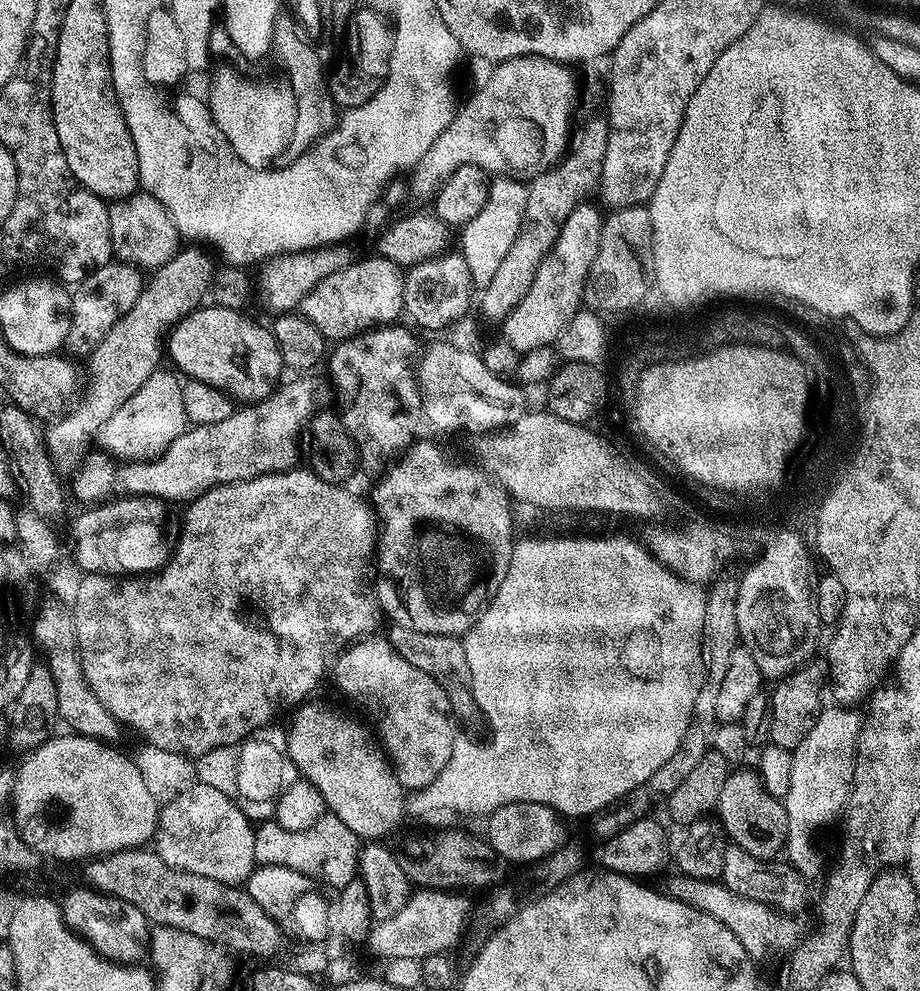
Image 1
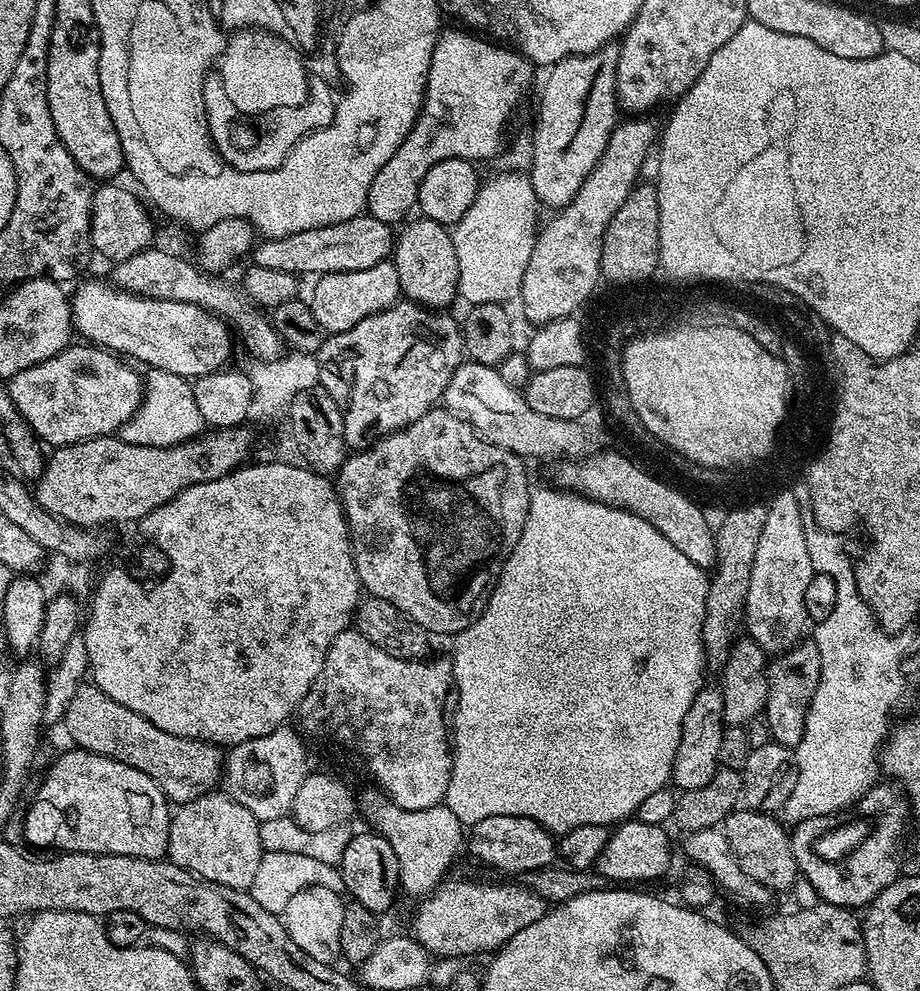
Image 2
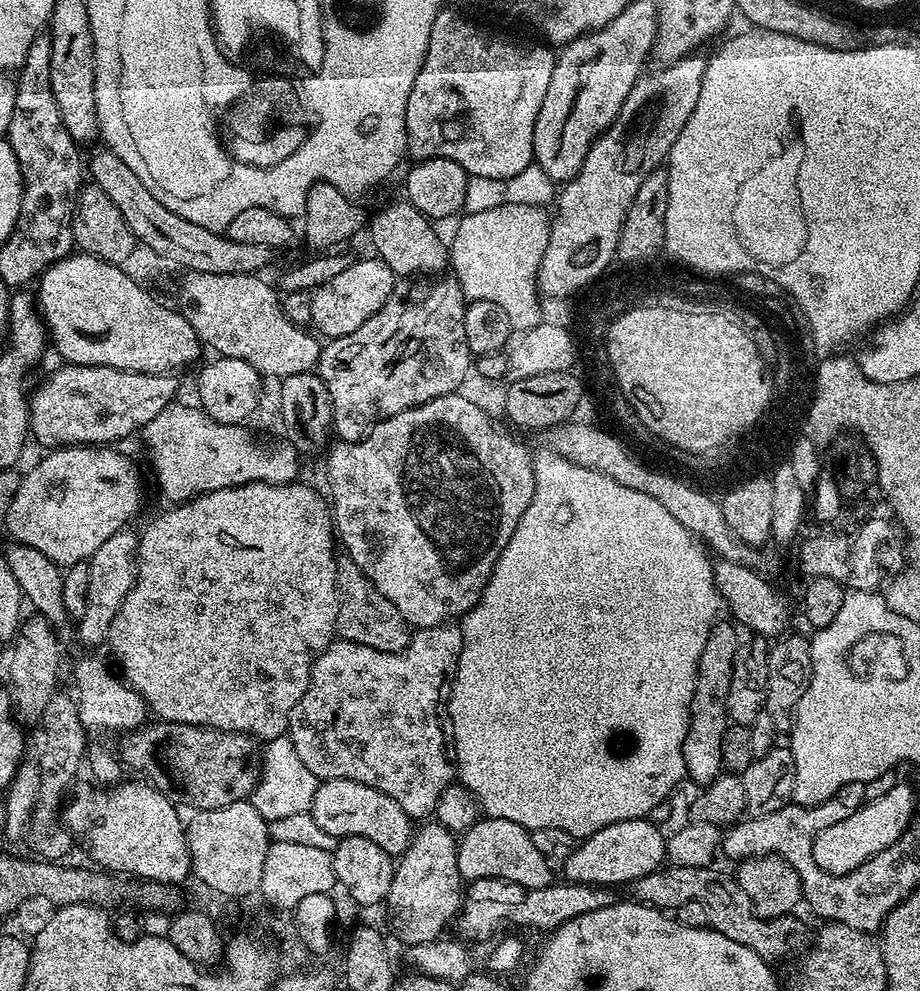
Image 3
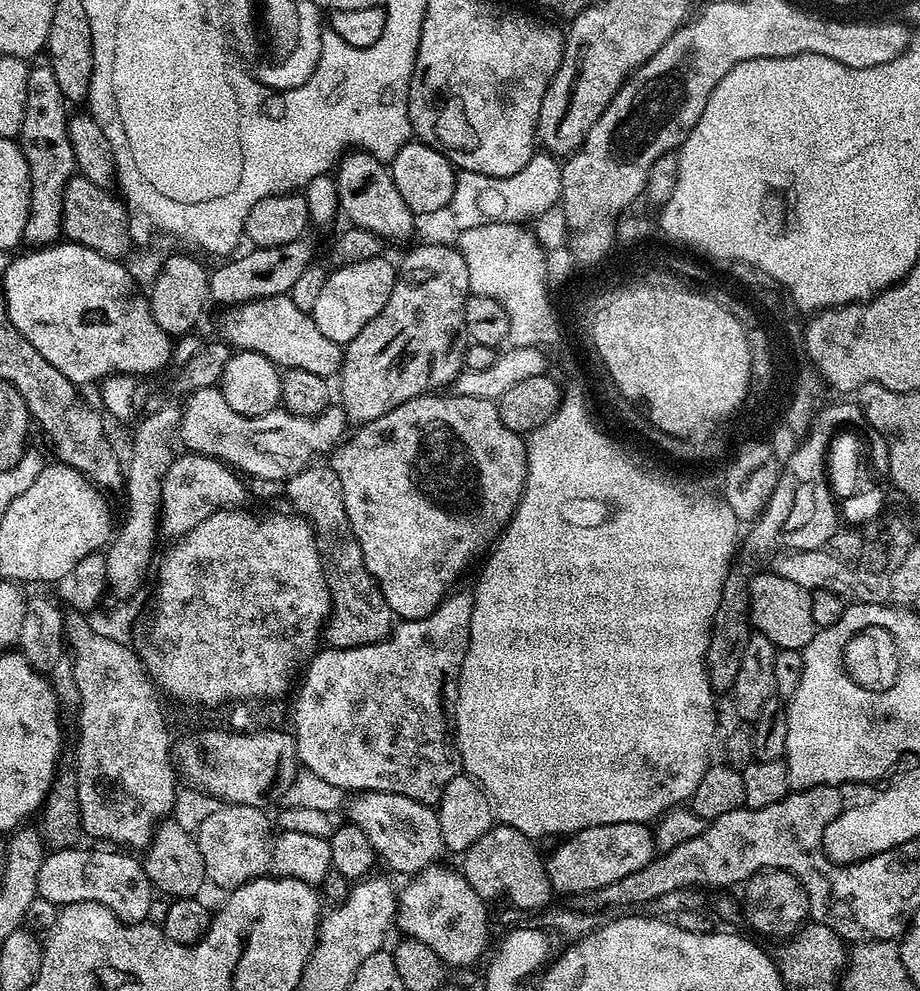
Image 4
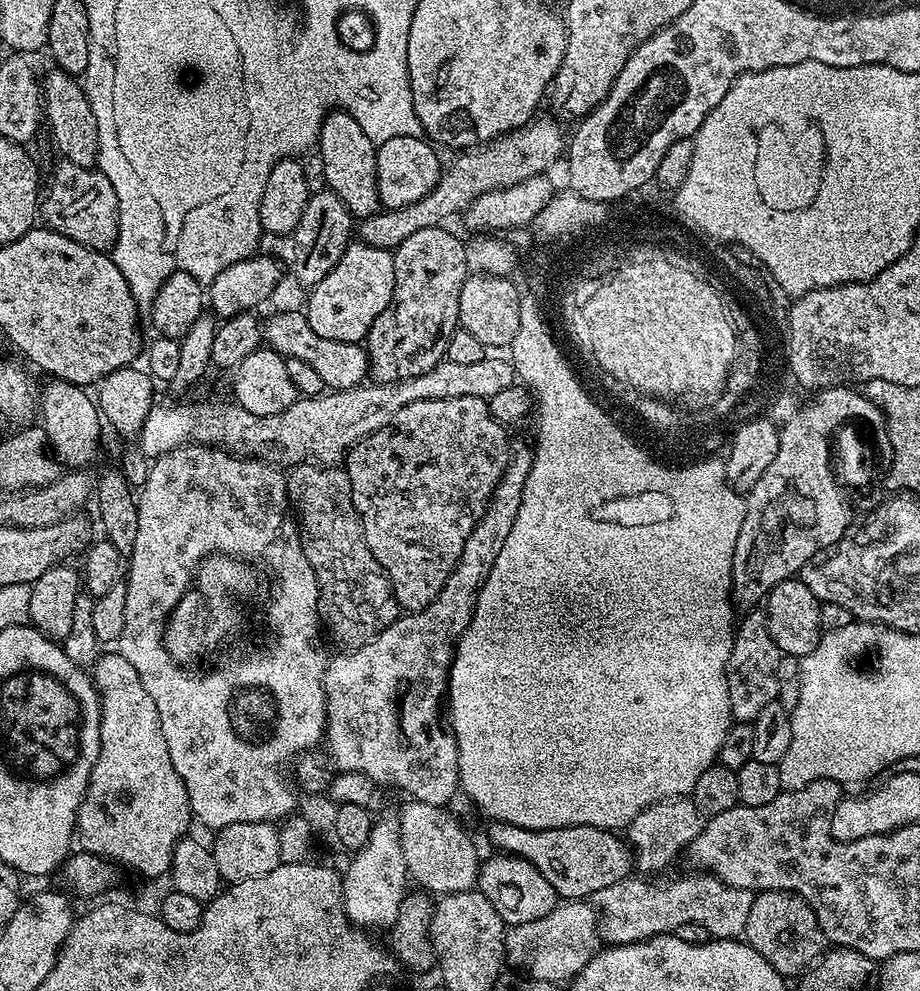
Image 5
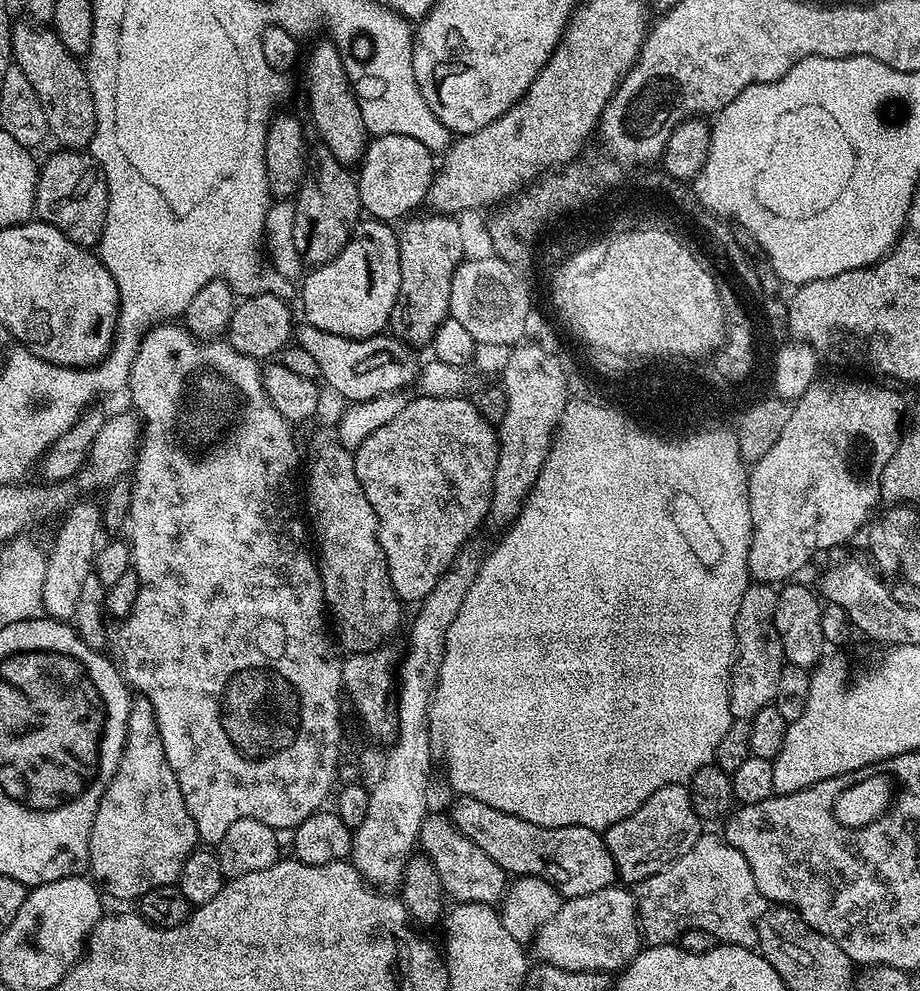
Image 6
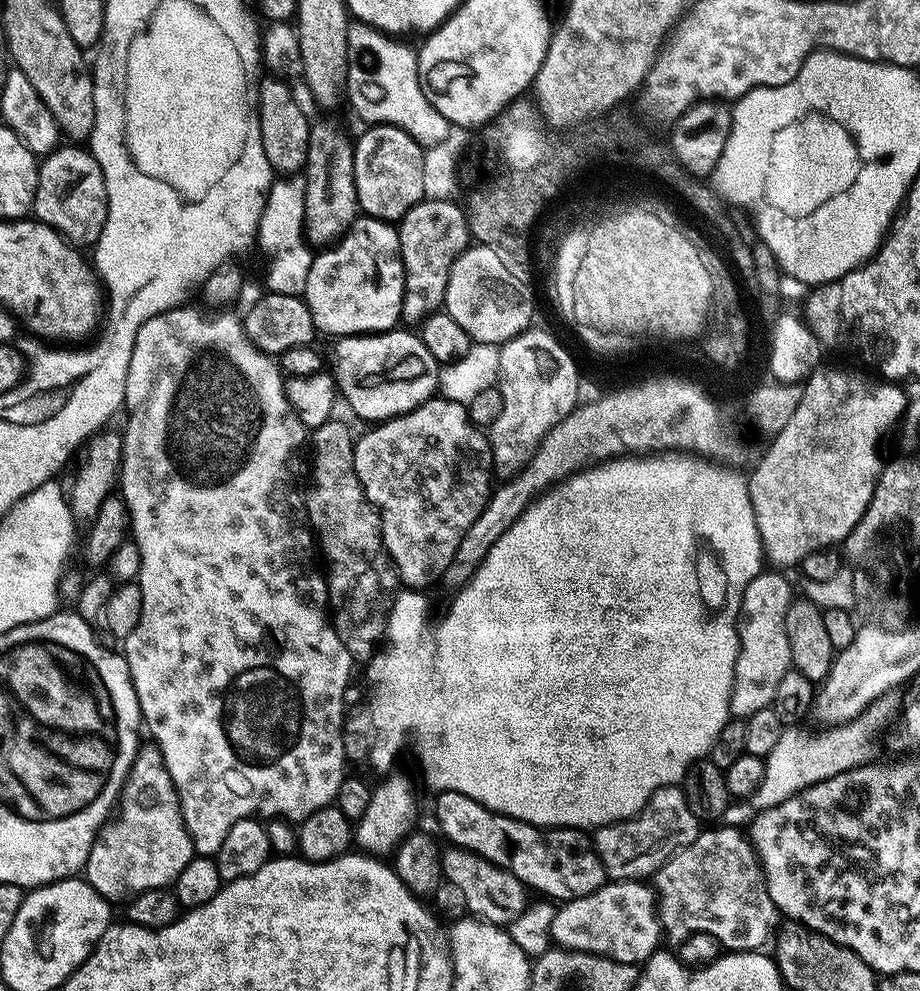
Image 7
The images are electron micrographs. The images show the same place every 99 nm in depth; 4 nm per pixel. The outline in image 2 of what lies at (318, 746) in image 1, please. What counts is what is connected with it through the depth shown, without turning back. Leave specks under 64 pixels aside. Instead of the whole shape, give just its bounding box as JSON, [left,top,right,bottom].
[358,786,466,898]

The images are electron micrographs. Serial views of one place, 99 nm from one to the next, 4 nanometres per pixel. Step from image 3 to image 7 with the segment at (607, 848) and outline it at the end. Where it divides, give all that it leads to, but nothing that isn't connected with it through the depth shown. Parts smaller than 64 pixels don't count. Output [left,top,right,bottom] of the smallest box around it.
[435,792,606,902]

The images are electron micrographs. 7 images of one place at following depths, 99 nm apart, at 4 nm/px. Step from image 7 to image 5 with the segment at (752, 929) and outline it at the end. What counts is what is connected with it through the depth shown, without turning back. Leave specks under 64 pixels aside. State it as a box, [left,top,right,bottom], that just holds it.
[588,872,753,945]

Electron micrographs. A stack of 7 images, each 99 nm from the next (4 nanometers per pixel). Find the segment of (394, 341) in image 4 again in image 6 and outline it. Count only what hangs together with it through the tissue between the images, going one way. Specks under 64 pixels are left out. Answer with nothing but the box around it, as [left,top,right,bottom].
[390,215,466,350]

